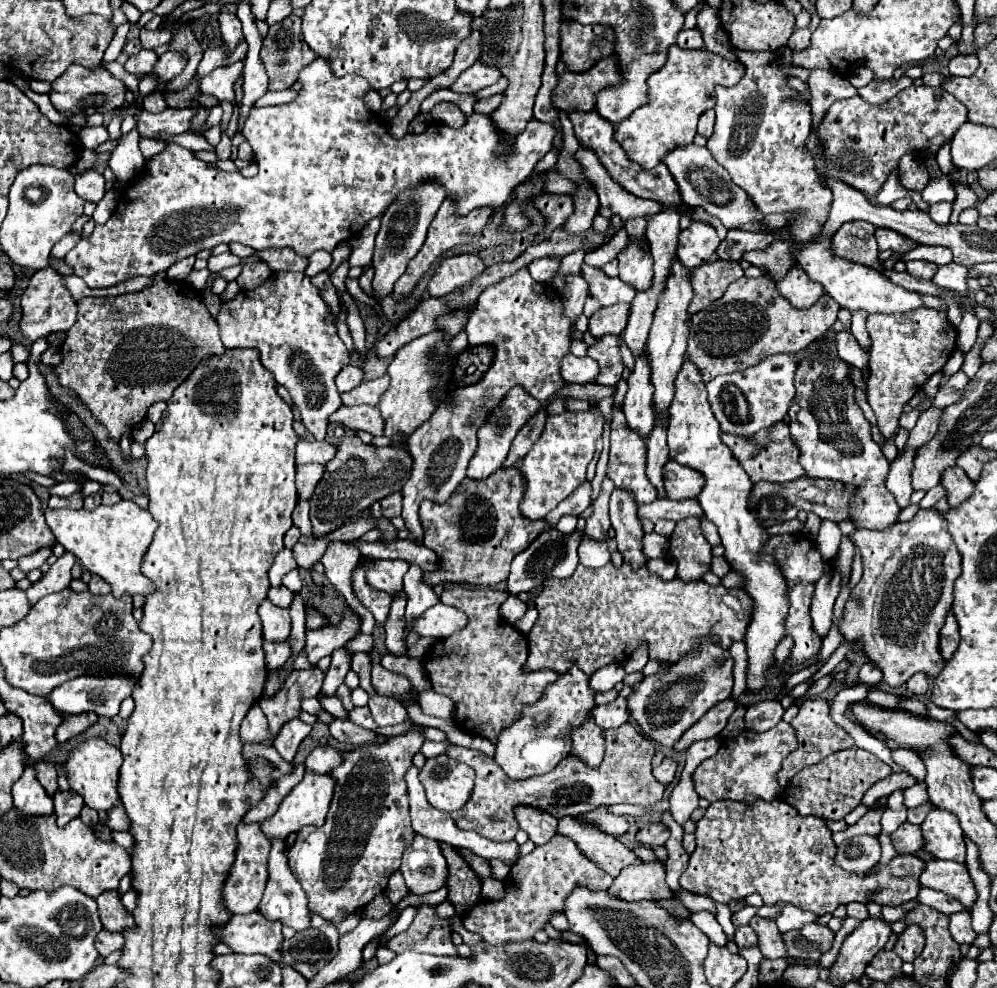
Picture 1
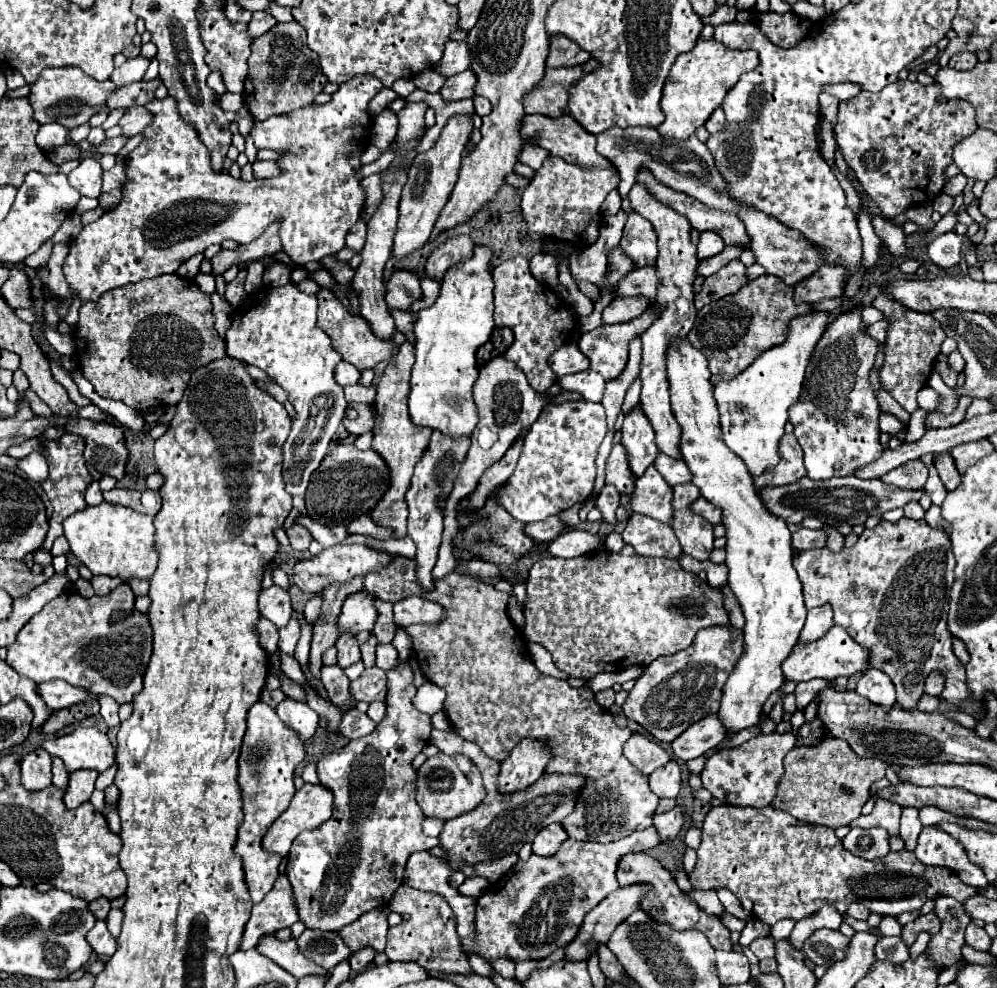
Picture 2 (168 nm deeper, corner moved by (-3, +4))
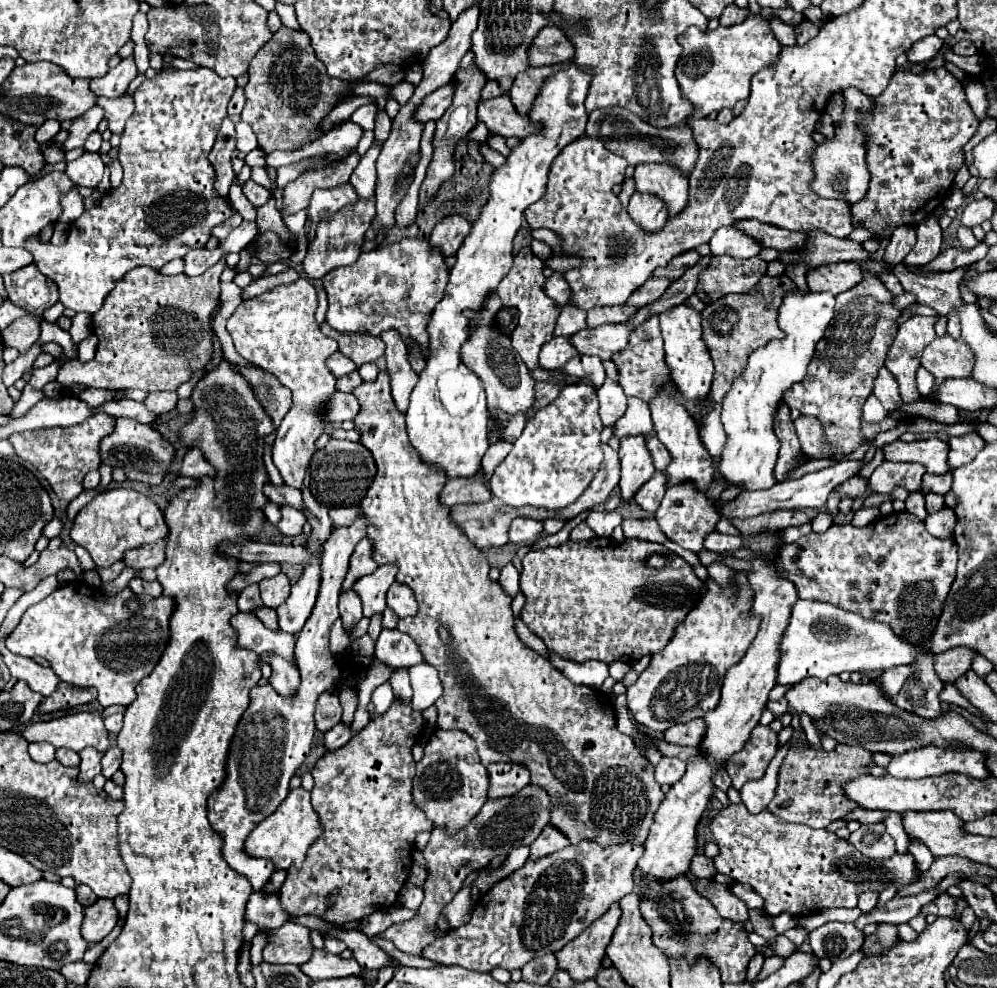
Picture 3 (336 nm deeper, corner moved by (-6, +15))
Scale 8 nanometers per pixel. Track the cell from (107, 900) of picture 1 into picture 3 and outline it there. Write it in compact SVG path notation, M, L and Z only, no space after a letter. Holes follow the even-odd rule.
M78 885L76 887L76 895L78 895L78 901L86 907L86 905L92 905L98 897L96 897L96 893L90 889L90 887L86 887L86 885Z

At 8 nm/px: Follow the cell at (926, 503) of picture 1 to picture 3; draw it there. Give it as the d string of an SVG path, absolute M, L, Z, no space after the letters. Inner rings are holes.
M944 507L944 509L936 511L936 513L930 513L924 523L926 523L928 533L932 533L934 537L938 537L938 539L950 539L952 531L954 531L956 517L954 517L954 511L950 507Z

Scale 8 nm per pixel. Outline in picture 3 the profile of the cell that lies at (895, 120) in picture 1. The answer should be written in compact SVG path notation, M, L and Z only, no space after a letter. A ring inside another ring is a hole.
M936 67L918 75L912 71L896 71L884 93L876 97L874 117L866 117L862 127L868 135L866 161L872 179L866 197L851 205L853 224L855 228L872 231L880 239L890 239L896 227L917 225L938 207L938 203L942 203L958 169L964 165L962 147L976 133L978 119L966 103L962 83L946 67Z

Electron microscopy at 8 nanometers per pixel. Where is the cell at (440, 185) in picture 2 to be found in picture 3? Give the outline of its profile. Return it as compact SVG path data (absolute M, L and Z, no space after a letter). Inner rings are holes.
M470 65L466 69L458 69L458 73L454 73L452 77L454 81L454 99L452 99L452 105L446 109L446 113L436 121L436 137L434 137L434 157L432 157L432 163L428 167L428 173L426 173L426 179L420 187L420 205L424 205L426 201L430 201L438 187L452 177L454 173L454 157L452 157L452 149L456 145L456 141L460 141L462 137L466 137L466 133L470 129L476 127L476 107L480 103L480 91L482 91L482 85L488 81L488 77L482 77L482 73L478 73L478 67L476 65Z

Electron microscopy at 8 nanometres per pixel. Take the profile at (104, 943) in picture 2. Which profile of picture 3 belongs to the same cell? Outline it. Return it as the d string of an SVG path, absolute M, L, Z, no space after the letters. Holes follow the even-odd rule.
M98 899L94 905L88 905L84 909L82 937L88 943L98 943L114 929L116 921L118 921L118 911L114 907L114 901Z

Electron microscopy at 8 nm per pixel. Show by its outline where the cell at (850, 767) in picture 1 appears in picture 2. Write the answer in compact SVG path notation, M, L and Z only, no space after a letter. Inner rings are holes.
M827 738L815 748L799 748L795 746L787 756L785 756L785 774L779 782L777 796L773 800L773 806L787 810L791 816L795 816L801 822L809 824L819 824L819 826L829 826L829 828L839 828L847 826L851 820L861 816L863 804L869 800L869 788L873 782L885 778L887 762L879 758L861 758L851 752L851 746L843 740L837 738Z

